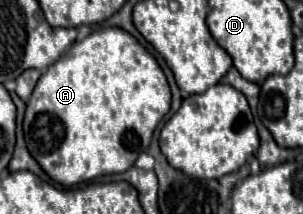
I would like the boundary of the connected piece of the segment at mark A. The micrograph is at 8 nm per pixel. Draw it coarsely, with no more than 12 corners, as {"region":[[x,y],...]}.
{"region":[[126,30],[38,80],[30,154],[62,186],[126,172],[170,110]]}

